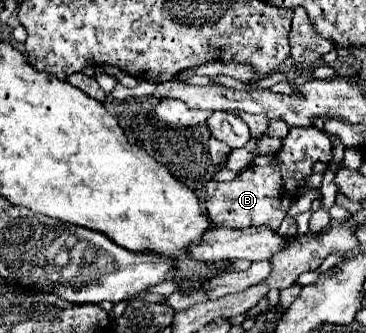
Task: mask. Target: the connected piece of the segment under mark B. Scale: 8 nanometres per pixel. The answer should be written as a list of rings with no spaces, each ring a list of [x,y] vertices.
[[[292,127],[286,139],[282,141],[282,149],[278,151],[280,165],[270,167],[254,167],[246,169],[228,183],[208,181],[206,185],[206,209],[214,225],[230,227],[230,229],[246,229],[266,225],[270,229],[278,229],[286,217],[286,201],[284,197],[294,197],[296,181],[304,181],[312,175],[312,163],[332,159],[332,139],[322,129],[310,127]]]

